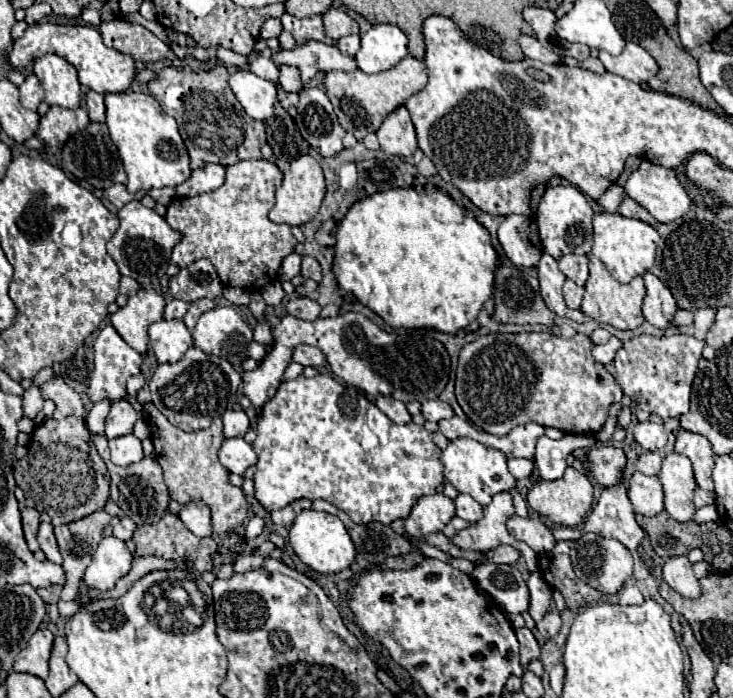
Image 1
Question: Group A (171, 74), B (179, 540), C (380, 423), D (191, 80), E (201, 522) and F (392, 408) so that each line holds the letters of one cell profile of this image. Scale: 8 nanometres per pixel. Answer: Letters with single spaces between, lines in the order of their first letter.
A D
B
C
E
F

